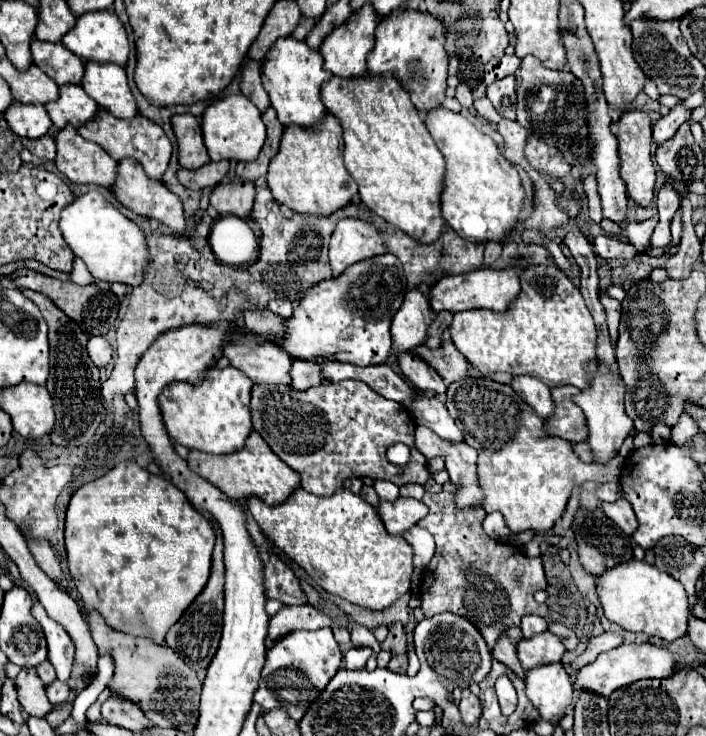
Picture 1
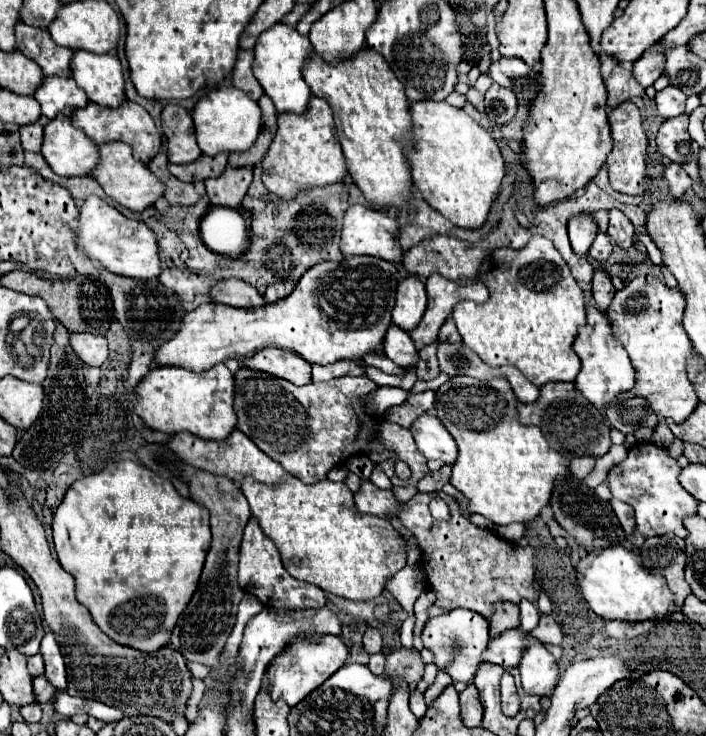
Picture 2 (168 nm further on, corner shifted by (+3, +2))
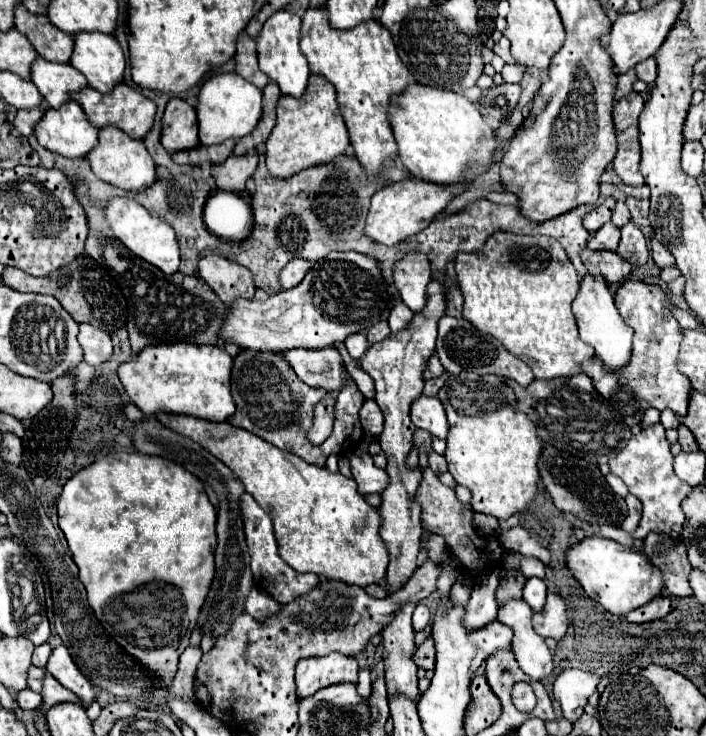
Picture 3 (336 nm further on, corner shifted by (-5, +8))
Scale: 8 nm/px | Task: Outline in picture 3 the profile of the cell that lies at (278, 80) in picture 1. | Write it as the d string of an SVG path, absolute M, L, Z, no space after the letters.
M281 10L277 16L271 16L265 24L263 30L257 36L257 52L259 52L259 68L279 84L281 92L293 98L301 98L307 82L309 82L309 66L305 56L299 50L299 40L301 40L301 18L295 14Z

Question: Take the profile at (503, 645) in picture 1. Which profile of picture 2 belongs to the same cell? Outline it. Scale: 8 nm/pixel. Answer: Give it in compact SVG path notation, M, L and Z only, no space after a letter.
M497 602L497 610L493 610L493 618L489 618L489 622L491 638L509 628L519 628L519 606L513 606L511 602Z

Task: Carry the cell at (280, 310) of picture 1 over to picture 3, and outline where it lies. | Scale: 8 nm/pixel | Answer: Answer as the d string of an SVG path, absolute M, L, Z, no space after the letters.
M291 260L283 270L281 270L281 276L279 276L279 282L281 282L281 288L293 288L297 286L305 272L311 268L311 264L307 260Z

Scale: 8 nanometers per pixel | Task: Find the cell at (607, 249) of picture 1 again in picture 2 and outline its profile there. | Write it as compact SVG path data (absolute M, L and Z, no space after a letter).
M599 232L597 238L593 240L593 244L591 244L587 256L593 258L593 260L597 260L597 262L605 262L605 260L609 258L611 250L613 250L613 244L611 244L609 234L601 234L601 232Z

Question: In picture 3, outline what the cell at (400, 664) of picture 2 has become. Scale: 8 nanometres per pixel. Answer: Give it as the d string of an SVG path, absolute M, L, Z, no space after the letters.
M427 638L421 646L417 646L417 650L413 654L413 662L419 668L425 668L425 670L433 670L435 668L435 644L433 644L431 638Z

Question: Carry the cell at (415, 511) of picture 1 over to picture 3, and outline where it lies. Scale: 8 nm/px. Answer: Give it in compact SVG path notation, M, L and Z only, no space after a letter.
M355 452L349 456L353 480L359 486L359 494L381 494L389 486L389 476L379 470L367 452Z

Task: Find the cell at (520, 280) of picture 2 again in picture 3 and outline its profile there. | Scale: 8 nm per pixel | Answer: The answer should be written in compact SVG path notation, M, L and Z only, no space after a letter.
M495 232L481 252L457 254L455 272L465 298L463 316L527 362L537 380L575 376L581 364L595 356L593 348L579 338L571 312L581 280L555 238Z

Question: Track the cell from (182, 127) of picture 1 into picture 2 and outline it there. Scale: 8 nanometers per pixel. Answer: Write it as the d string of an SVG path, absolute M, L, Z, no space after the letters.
M167 104L161 112L163 134L167 136L167 158L173 164L187 164L201 156L195 142L195 128L189 112L177 104Z

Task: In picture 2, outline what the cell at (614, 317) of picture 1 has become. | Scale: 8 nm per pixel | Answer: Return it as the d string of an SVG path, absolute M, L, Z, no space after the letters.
M595 268L595 274L593 274L593 280L591 280L591 286L593 286L593 298L599 306L599 310L607 310L613 296L615 296L615 288L611 284L611 278L609 274L603 270L603 268Z

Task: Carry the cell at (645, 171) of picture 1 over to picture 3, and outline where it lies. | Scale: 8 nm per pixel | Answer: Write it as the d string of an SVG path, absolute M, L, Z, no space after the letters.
M637 92L621 98L613 108L613 122L617 130L617 156L613 160L613 168L617 176L629 186L643 186L643 176L639 172L641 148L639 148L639 128L637 118L643 110L643 98Z

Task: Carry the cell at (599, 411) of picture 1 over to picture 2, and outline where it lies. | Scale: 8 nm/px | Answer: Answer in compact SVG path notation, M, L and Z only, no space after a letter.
M587 304L585 308L587 312L587 322L585 326L581 326L581 330L577 332L577 338L573 342L573 350L577 352L577 356L581 358L581 372L577 376L577 390L601 412L605 414L605 404L615 400L617 394L633 388L633 366L631 360L625 352L625 348L615 340L613 336L613 328L607 320L607 316L593 304Z

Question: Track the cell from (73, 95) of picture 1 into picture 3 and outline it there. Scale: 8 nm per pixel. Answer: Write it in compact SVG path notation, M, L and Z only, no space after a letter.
M37 58L33 64L31 82L39 88L41 96L51 108L61 108L61 104L65 104L73 92L87 88L87 80L77 68L71 64L45 62L43 58Z

